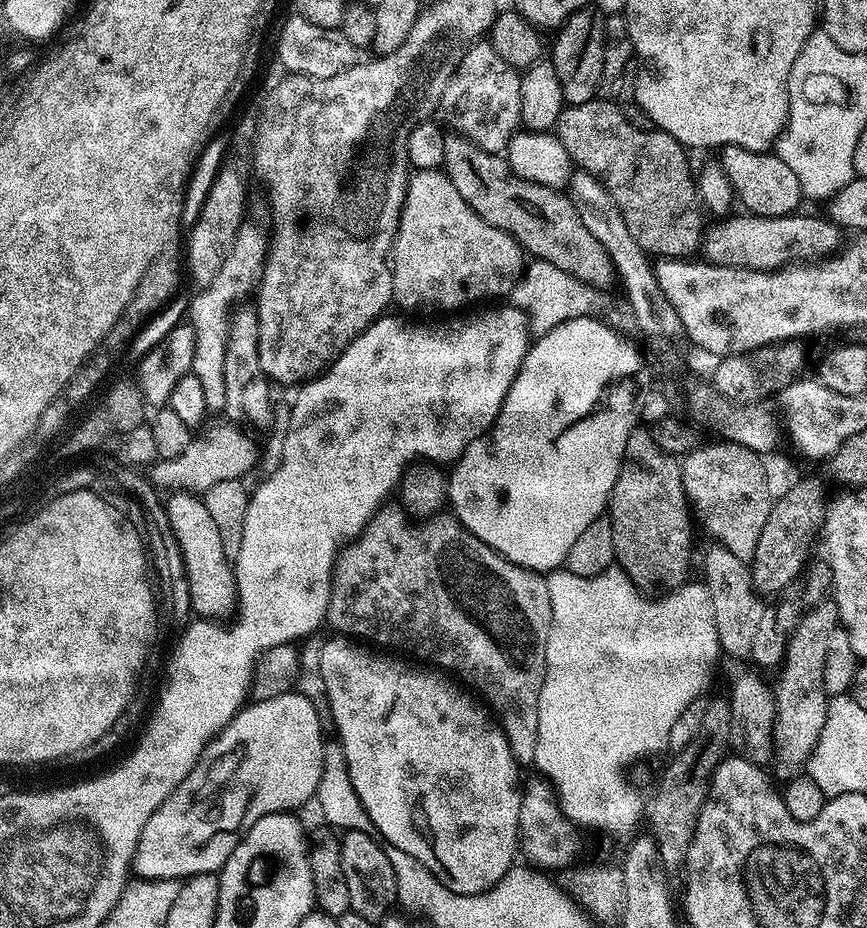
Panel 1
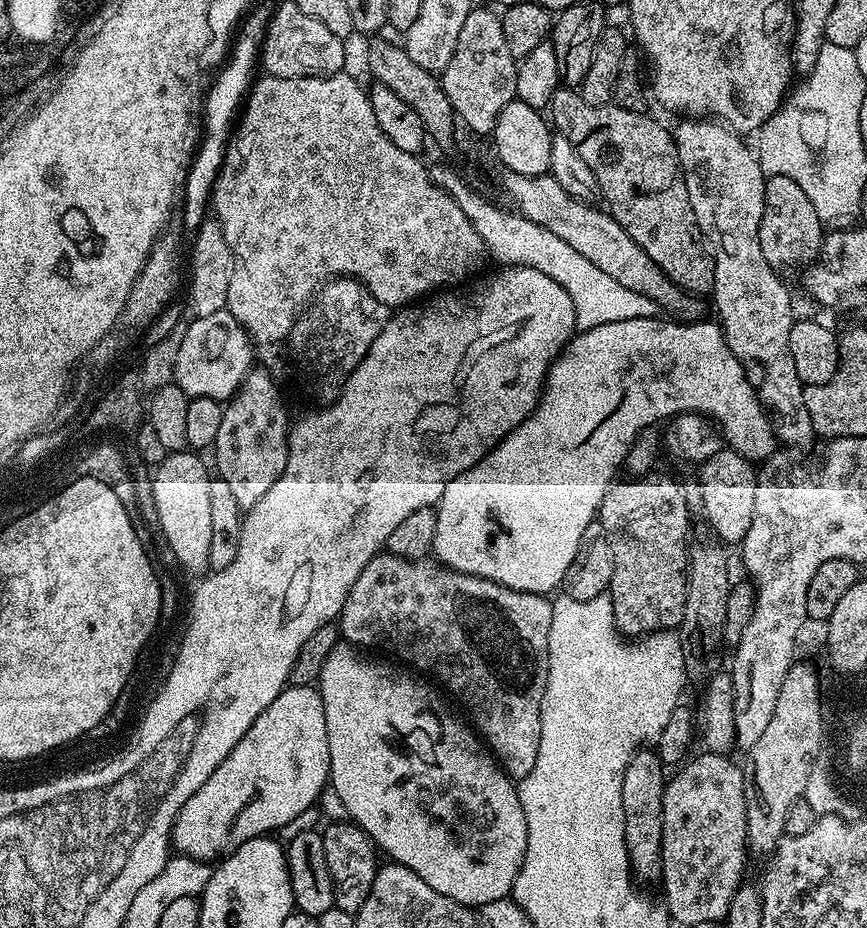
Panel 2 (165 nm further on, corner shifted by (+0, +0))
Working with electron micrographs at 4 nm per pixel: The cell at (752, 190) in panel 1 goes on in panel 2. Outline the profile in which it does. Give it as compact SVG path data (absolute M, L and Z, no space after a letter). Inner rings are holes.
M769 176L764 181L764 209L760 219L760 245L762 258L772 268L785 270L795 264L808 266L819 257L820 245L824 243L825 225L820 223L818 213L810 198L802 191L802 186L794 178Z

